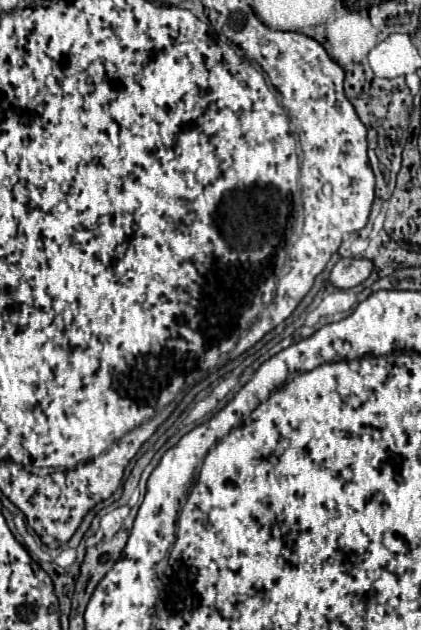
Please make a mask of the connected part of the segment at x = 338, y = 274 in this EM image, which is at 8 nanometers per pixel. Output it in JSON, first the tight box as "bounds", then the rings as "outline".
{"bounds":[329,259,371,289],"outline":[[[339,259],[331,269],[329,283],[337,289],[351,289],[361,285],[371,275],[371,261],[367,259]]]}

